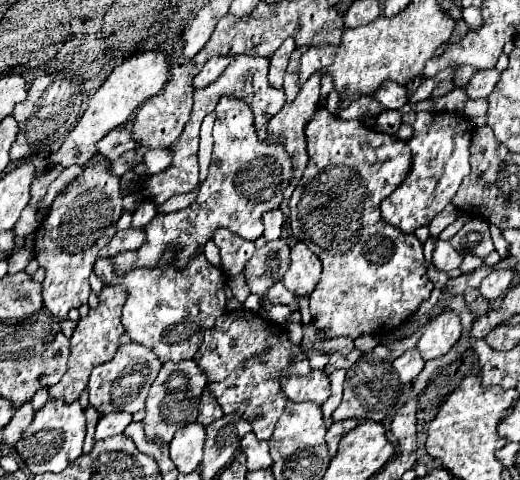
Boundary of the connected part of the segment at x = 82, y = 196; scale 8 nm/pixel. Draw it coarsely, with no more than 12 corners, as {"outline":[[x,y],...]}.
{"outline":[[107,164],[51,204],[35,232],[43,306],[87,304],[89,274],[123,212]]}

